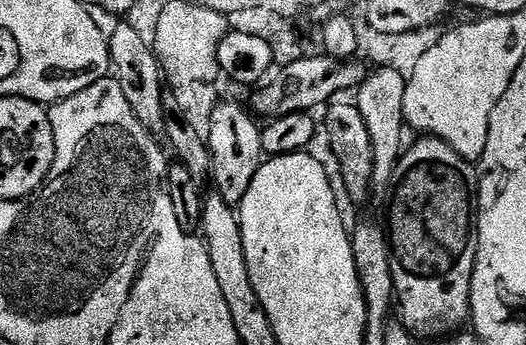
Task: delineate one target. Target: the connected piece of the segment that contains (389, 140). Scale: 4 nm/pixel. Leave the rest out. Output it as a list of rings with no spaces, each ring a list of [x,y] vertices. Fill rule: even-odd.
[[[374,68],[367,73],[361,86],[356,90],[356,105],[364,122],[368,126],[368,134],[372,140],[372,153],[374,165],[373,189],[382,190],[394,181],[394,173],[398,161],[402,159],[404,145],[402,146],[402,130],[406,126],[404,116],[404,92],[406,91],[407,77],[400,72]]]

